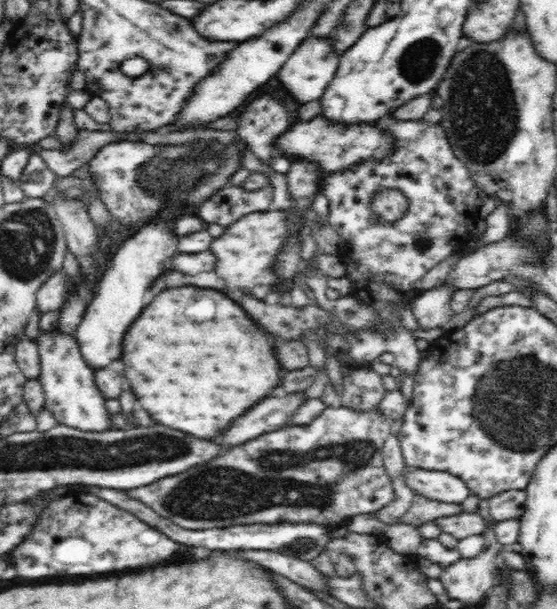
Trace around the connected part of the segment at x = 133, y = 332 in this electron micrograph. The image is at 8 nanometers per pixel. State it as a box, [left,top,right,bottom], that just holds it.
[123,286,282,440]

